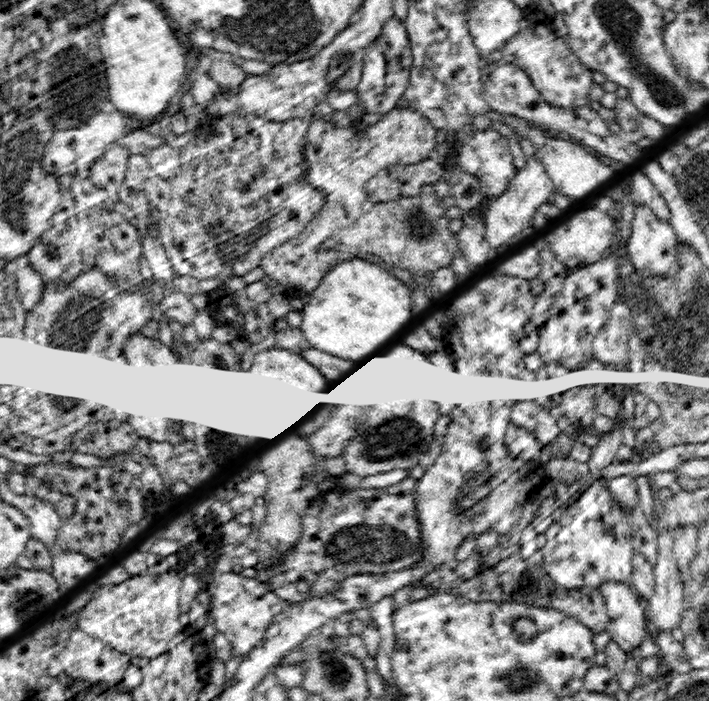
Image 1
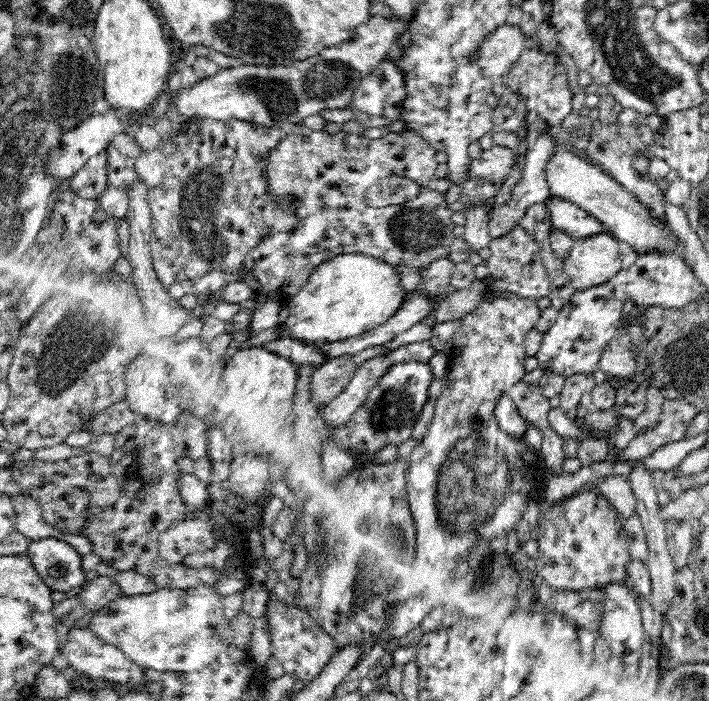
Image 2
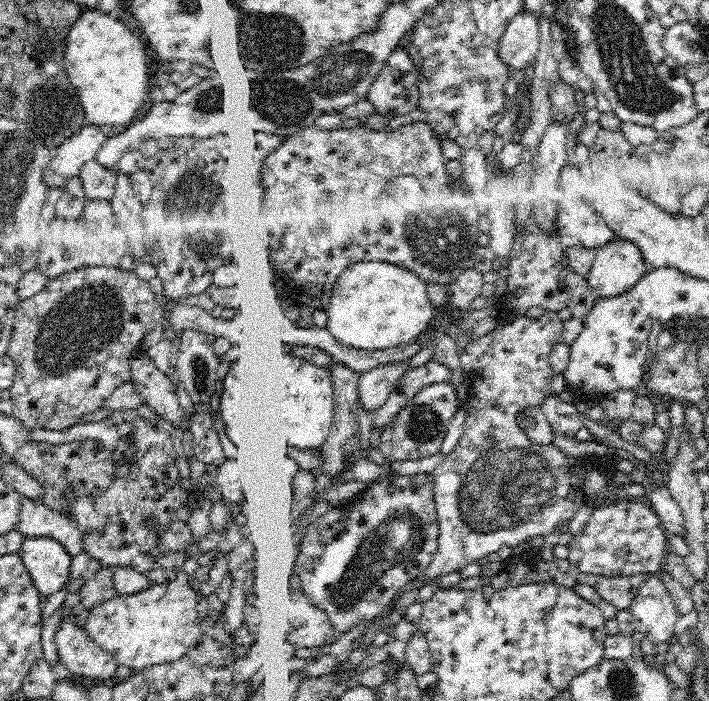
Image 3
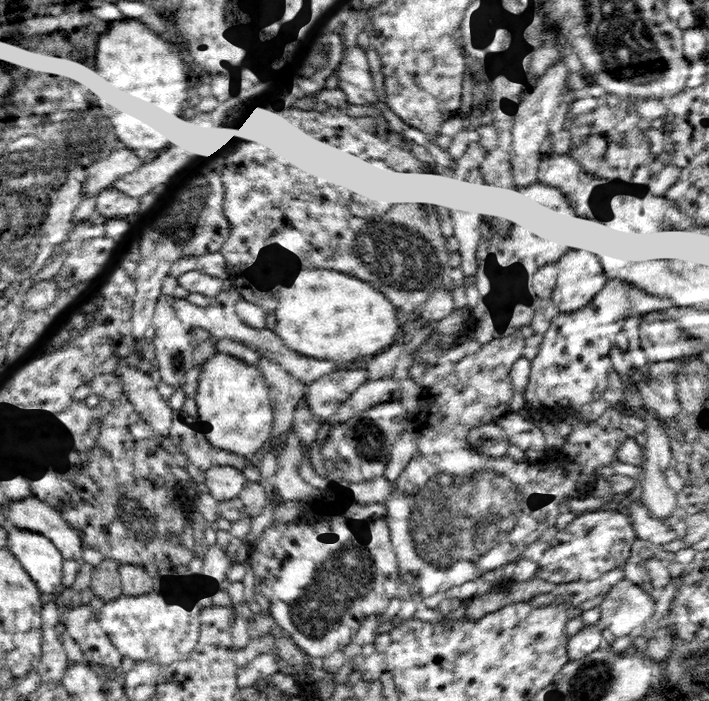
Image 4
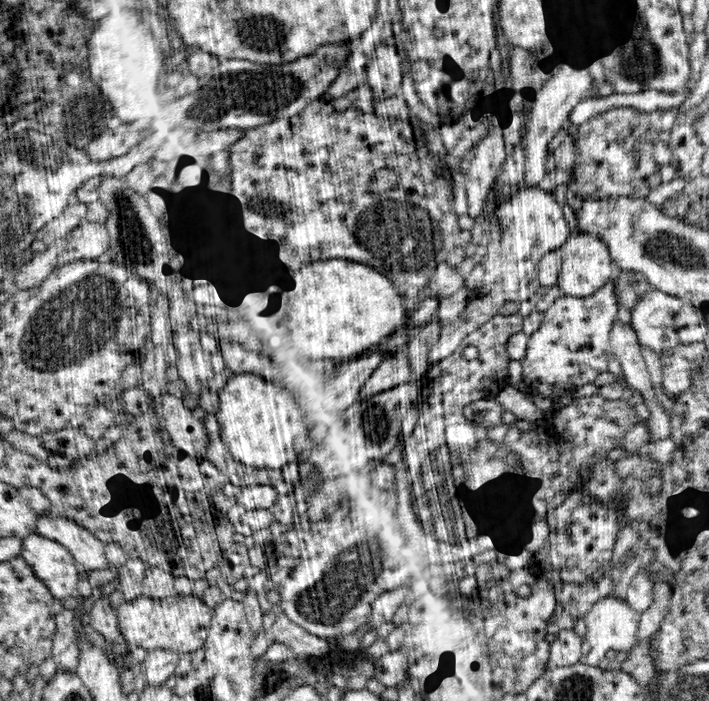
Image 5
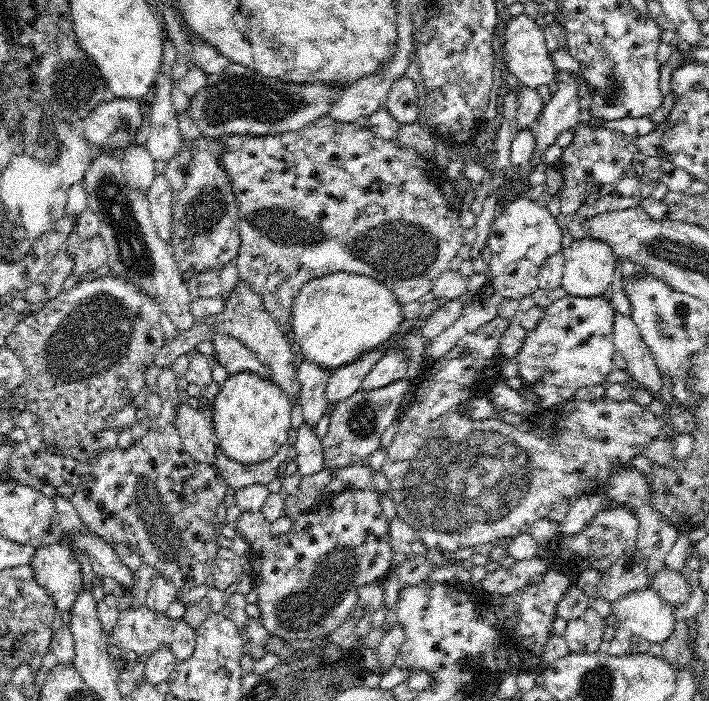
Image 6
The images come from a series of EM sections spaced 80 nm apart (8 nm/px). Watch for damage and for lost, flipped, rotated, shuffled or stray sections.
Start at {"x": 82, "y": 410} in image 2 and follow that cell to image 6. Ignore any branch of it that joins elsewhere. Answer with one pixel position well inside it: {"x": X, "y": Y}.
{"x": 86, "y": 355}

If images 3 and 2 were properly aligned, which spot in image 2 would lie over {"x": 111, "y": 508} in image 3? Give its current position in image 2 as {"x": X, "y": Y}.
{"x": 115, "y": 517}

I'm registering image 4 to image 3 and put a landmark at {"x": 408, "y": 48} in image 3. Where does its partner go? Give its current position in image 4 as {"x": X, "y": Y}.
{"x": 365, "y": 38}

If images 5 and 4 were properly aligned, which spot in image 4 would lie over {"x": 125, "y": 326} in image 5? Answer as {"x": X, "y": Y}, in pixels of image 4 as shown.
{"x": 108, "y": 313}

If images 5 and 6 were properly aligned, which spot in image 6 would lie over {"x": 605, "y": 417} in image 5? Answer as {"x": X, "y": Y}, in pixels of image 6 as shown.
{"x": 617, "y": 420}

